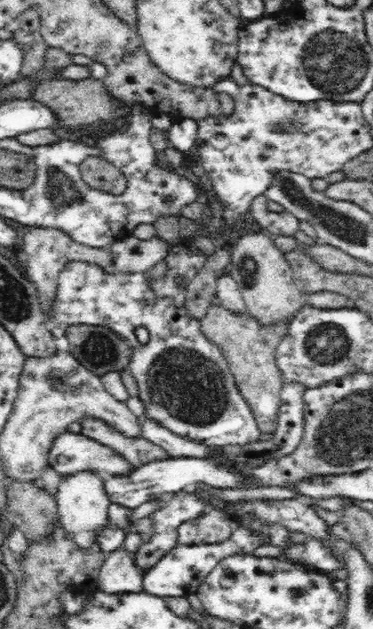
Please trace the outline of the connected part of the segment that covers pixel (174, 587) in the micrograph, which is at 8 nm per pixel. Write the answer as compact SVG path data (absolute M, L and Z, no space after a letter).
M235 528L228 540L221 544L200 544L175 546L169 550L160 560L151 567L143 570L140 590L154 597L169 598L169 596L186 596L195 593L197 588L204 583L204 578L209 576L211 571L215 571L223 560L239 555L252 555L258 542L252 538L248 532L241 528Z

